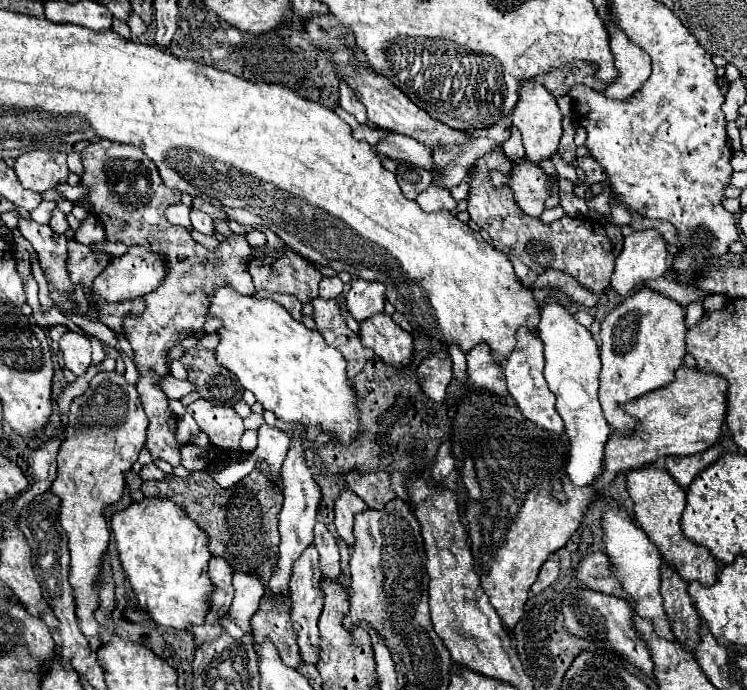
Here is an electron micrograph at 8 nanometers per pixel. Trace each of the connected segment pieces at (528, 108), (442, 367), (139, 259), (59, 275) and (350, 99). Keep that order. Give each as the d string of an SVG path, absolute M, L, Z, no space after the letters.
M537 79L521 81L519 101L511 113L511 121L521 131L527 159L531 159L533 163L539 163L541 159L549 159L557 151L561 137L561 111L557 107L557 99Z
M441 347L431 357L423 359L417 367L417 379L421 391L433 401L443 401L451 377L453 377L453 363L445 347Z
M129 247L123 257L115 257L103 269L103 273L95 279L93 289L105 301L125 301L125 299L133 299L133 297L151 293L155 287L159 287L163 283L165 277L167 277L167 267L163 263L163 257L159 257L159 253L147 251L145 247Z
M19 215L19 231L37 251L39 263L45 271L47 281L67 293L71 289L71 283L67 281L67 271L65 271L67 237L55 233L49 225L35 223L31 217L27 219L23 215Z
M341 83L341 91L339 91L339 105L341 109L345 109L347 113L351 113L361 124L366 124L366 109L357 99L354 92L351 92L347 83Z

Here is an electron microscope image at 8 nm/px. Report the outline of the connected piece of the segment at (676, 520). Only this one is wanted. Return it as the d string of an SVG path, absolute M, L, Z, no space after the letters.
M645 465L641 469L633 469L627 473L627 491L635 503L635 519L647 537L657 545L663 559L671 563L685 581L699 583L715 583L719 563L707 551L707 547L693 543L681 531L681 513L685 509L685 489L669 475L667 469L659 469L655 465Z

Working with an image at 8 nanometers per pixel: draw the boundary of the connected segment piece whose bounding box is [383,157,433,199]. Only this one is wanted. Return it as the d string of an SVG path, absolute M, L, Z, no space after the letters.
M383 157L383 167L397 177L397 183L407 199L415 199L423 189L427 189L433 183L431 171L419 165L409 165L407 161L395 161Z

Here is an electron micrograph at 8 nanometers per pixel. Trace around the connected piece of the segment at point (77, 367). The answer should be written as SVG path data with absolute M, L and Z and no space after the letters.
M67 331L59 339L59 347L63 353L65 367L75 375L83 375L91 365L91 341L75 331Z

